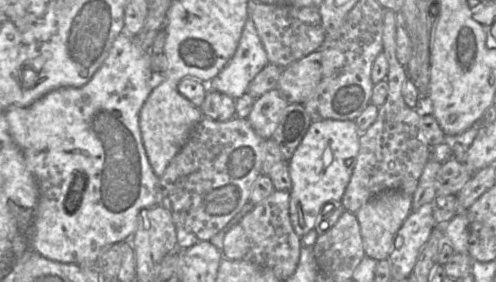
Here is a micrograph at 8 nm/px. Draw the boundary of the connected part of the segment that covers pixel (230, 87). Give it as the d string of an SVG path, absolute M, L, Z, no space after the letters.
M248 19L233 57L218 75L203 85L207 90L216 90L236 100L247 93L250 82L268 63L255 24Z

